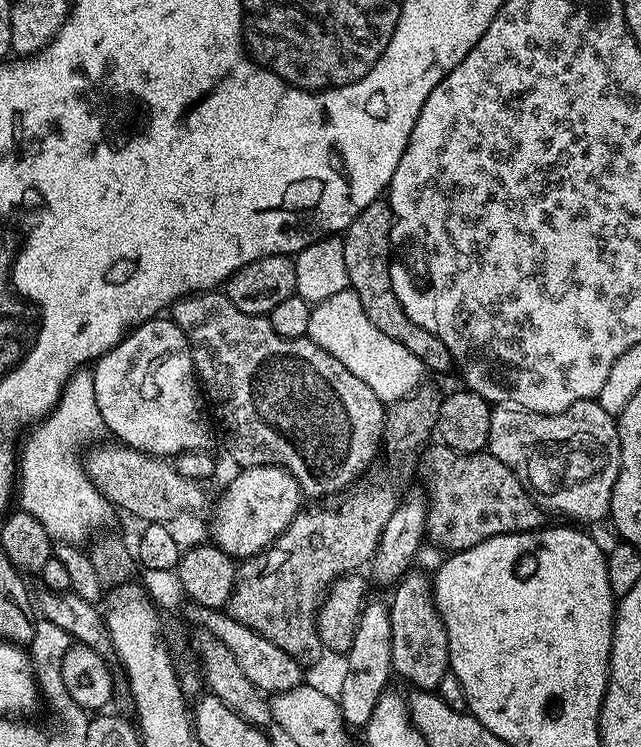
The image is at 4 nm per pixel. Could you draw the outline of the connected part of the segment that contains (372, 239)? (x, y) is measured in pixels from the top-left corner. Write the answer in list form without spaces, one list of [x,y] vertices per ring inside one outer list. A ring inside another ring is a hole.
[[[381,198],[370,202],[366,210],[352,220],[352,224],[343,233],[342,239],[346,250],[346,274],[351,291],[358,294],[358,302],[362,302],[362,310],[366,310],[366,318],[386,334],[386,338],[394,338],[394,342],[406,346],[414,358],[424,364],[429,373],[453,371],[454,361],[450,350],[426,326],[418,326],[418,322],[410,322],[410,314],[402,310],[402,302],[392,289],[388,257],[390,255],[389,240],[394,231],[394,217],[387,199]],[[393,224],[393,225],[392,225]]]

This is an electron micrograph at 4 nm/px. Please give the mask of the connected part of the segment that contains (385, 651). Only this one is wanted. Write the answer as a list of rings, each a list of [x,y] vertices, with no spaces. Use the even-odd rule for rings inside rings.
[[[369,599],[360,610],[360,620],[350,650],[346,654],[348,669],[340,680],[338,701],[341,714],[348,726],[363,729],[370,722],[370,714],[381,693],[388,687],[388,676],[393,675],[392,647],[390,646],[390,607],[380,600]]]

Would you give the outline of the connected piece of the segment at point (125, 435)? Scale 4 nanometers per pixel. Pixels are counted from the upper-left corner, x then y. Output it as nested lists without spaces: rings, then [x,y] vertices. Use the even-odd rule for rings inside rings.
[[[157,318],[147,320],[144,324],[139,324],[137,328],[131,329],[123,340],[118,342],[106,355],[100,357],[94,364],[94,398],[98,398],[98,410],[102,410],[102,422],[109,433],[113,432],[115,439],[121,445],[129,448],[137,448],[139,452],[147,452],[149,456],[157,458],[174,458],[180,452],[195,452],[209,447],[208,439],[212,432],[208,429],[208,424],[204,421],[204,412],[200,409],[200,396],[202,400],[202,388],[198,383],[198,373],[196,364],[192,360],[192,348],[188,345],[186,334],[170,318]]]

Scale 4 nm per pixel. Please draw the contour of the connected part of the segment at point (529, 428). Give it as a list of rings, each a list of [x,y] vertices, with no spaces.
[[[596,400],[574,402],[574,406],[558,414],[526,412],[523,408],[511,406],[493,407],[487,451],[521,480],[545,513],[557,512],[560,516],[569,516],[572,522],[585,520],[588,526],[603,521],[609,515],[614,482],[620,469],[620,443],[616,417],[606,414]]]

